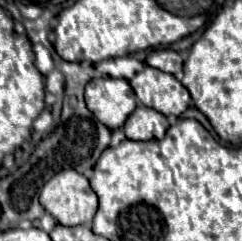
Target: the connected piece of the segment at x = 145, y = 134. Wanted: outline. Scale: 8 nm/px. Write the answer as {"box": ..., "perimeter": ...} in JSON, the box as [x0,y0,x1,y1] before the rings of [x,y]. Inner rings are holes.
{"box":[125,105,169,141],"perimeter":[[[137,105],[137,109],[129,115],[125,123],[125,135],[127,139],[135,141],[161,140],[166,134],[169,121],[165,115],[161,115],[155,109]]]}

